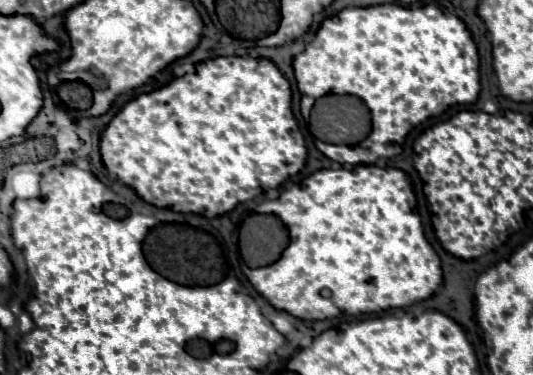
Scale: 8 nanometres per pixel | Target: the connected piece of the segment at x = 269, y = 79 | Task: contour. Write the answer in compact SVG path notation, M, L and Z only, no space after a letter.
M215 57L215 59L207 59L203 63L197 65L197 69L193 73L187 73L175 81L171 81L169 85L151 91L151 93L141 93L139 97L135 97L133 101L129 101L107 125L107 129L101 135L101 161L107 167L109 173L117 175L117 179L121 183L125 183L129 189L133 189L143 201L155 205L155 207L167 207L171 211L179 211L179 213L201 214L205 217L219 217L225 215L227 211L231 211L235 205L255 199L259 195L263 195L269 187L277 187L281 185L285 179L289 179L291 175L299 173L305 165L307 159L307 149L305 149L305 139L297 127L297 121L293 117L291 111L291 87L289 81L281 75L281 71L267 59L261 59L259 63L251 57Z

